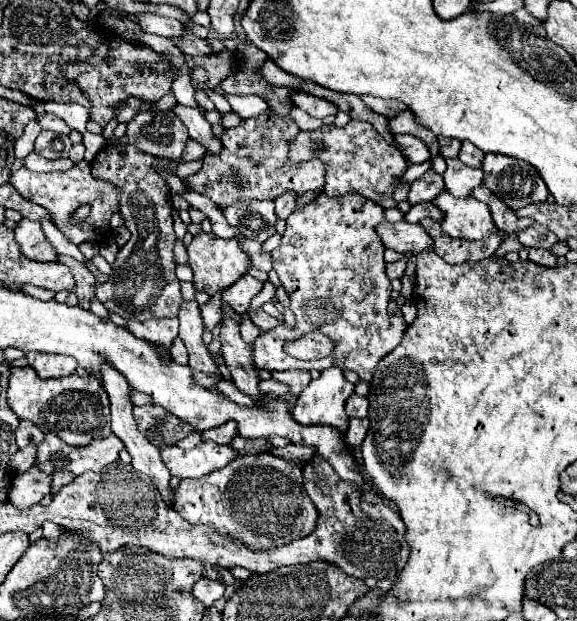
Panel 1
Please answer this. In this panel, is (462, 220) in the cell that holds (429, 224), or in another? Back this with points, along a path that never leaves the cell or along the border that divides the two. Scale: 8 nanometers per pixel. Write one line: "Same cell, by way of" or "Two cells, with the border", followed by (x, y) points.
Two cells, with the border (440, 222), (441, 229), (450, 238), (466, 239), (466, 242), (481, 242), (495, 235), (498, 235), (498, 238), (503, 238)

